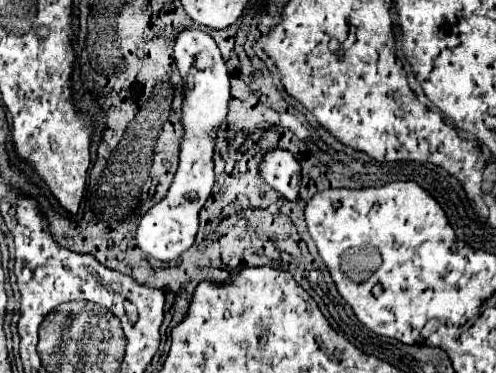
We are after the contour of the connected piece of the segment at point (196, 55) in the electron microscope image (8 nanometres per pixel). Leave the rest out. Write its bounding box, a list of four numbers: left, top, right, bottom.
[135,30,230,262]

